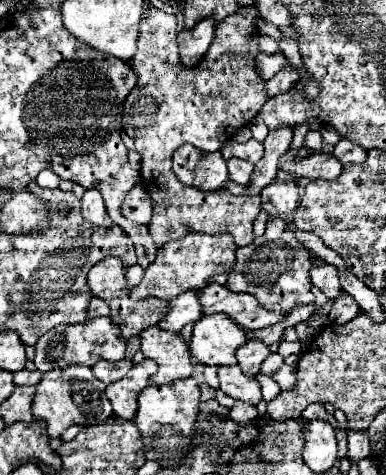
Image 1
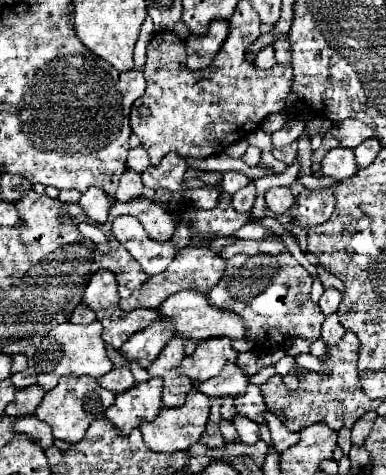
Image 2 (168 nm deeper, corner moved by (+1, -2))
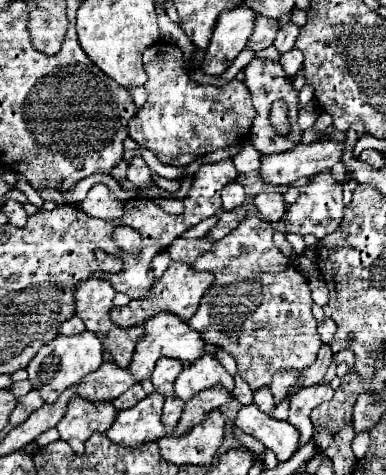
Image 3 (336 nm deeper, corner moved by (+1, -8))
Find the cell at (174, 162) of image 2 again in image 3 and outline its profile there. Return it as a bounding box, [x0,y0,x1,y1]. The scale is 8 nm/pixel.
[128,156,154,190]

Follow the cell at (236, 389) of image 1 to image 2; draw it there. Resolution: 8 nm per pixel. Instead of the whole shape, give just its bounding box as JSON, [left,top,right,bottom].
[234,386,266,424]

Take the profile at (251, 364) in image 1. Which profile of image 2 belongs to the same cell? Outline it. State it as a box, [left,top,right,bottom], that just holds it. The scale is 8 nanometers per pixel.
[194,364,250,398]

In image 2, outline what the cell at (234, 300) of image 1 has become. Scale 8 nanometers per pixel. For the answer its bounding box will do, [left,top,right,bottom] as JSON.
[158,290,244,342]

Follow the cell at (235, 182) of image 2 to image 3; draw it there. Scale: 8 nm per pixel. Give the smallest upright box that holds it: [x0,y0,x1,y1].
[222,182,246,210]

